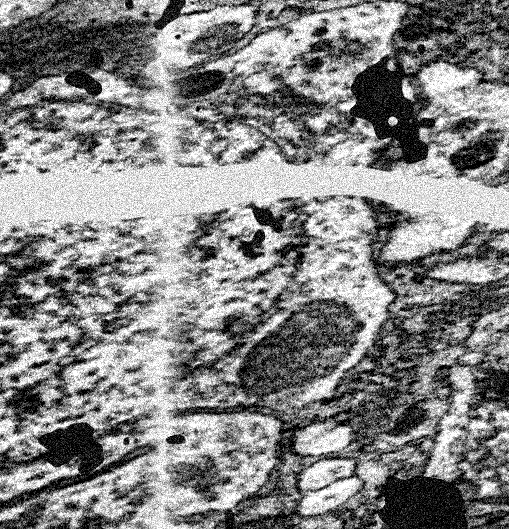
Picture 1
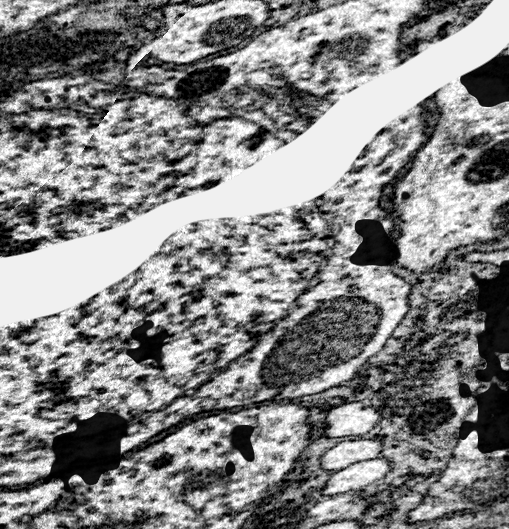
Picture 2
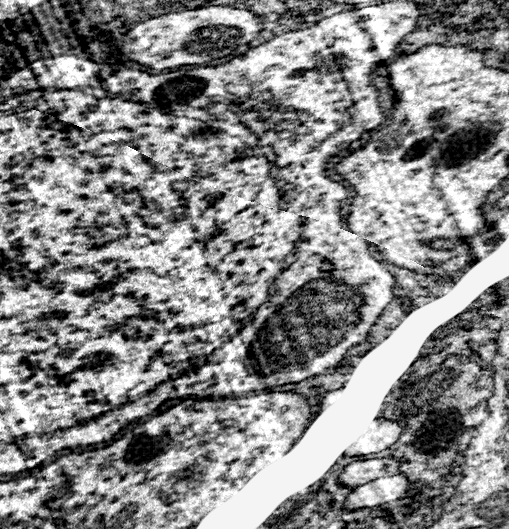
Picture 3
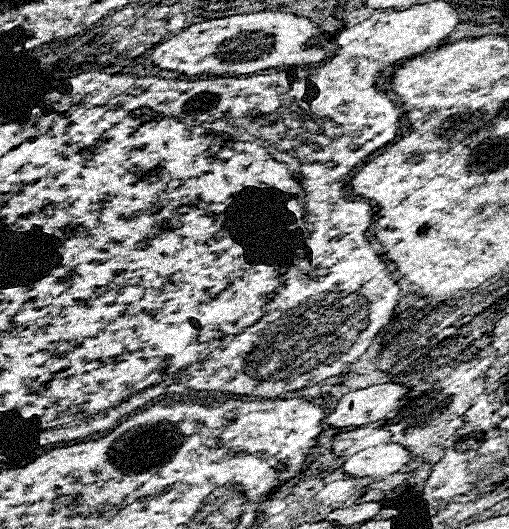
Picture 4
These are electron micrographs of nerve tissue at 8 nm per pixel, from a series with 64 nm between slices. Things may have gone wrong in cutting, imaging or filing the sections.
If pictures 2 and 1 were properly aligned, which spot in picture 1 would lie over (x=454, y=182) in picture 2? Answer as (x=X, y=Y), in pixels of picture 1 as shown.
(x=440, y=165)

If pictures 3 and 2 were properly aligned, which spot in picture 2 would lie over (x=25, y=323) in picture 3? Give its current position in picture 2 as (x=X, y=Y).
(x=51, y=348)

